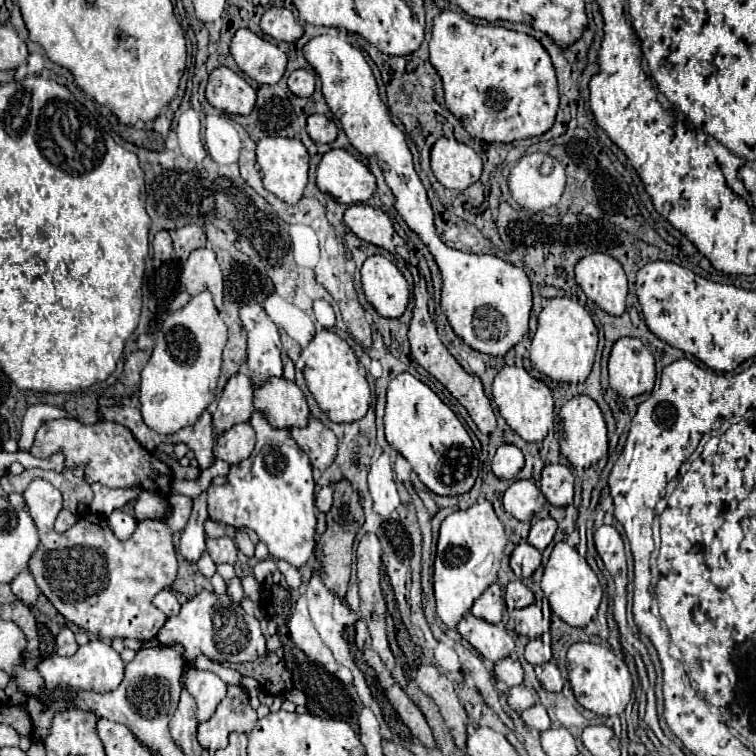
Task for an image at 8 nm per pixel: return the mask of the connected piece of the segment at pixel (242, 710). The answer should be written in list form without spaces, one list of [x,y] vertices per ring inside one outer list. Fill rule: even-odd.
[[[228,686],[226,698],[218,704],[214,716],[198,724],[198,742],[202,748],[216,752],[228,746],[230,732],[250,734],[256,726],[256,710],[248,702],[248,694],[240,686]]]

